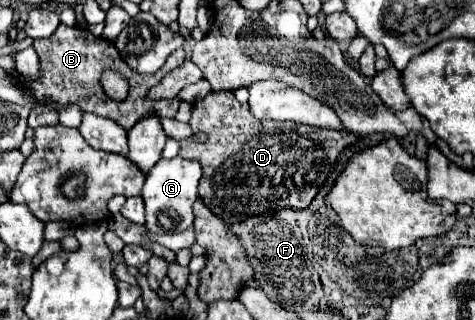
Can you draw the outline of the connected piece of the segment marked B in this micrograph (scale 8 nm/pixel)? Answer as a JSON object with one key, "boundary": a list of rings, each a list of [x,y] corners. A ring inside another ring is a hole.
{"boundary":[[[60,24],[56,28],[54,36],[46,39],[36,39],[32,46],[36,50],[38,58],[40,58],[40,78],[16,78],[16,80],[26,90],[30,90],[38,100],[44,100],[48,106],[52,106],[56,110],[62,110],[70,104],[78,104],[82,108],[82,112],[92,112],[96,116],[112,118],[124,130],[130,130],[138,120],[142,120],[150,114],[160,116],[160,118],[174,118],[174,114],[178,110],[178,104],[180,104],[178,96],[176,98],[166,98],[166,100],[152,100],[148,96],[148,90],[154,84],[158,84],[170,70],[184,64],[186,52],[182,48],[178,52],[174,52],[174,56],[170,56],[170,60],[166,60],[166,64],[156,74],[148,76],[148,74],[134,72],[122,60],[120,52],[116,50],[116,46],[112,42],[96,38],[84,28],[76,28],[76,26],[70,28],[70,26]],[[104,68],[118,68],[130,80],[130,96],[128,96],[126,102],[114,102],[108,96],[104,96],[104,92],[98,84],[98,76],[102,74]]]}

